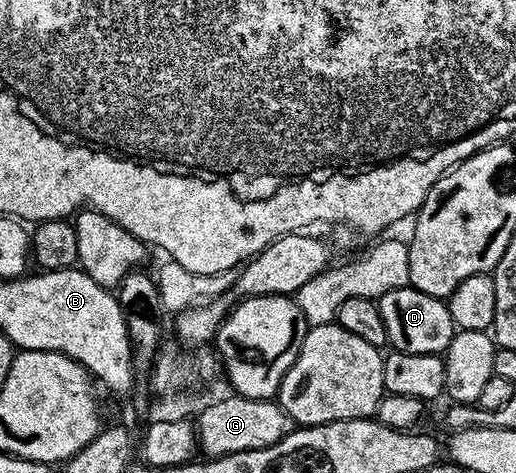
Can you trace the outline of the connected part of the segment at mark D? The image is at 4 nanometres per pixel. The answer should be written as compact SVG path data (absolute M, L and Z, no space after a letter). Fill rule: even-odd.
M409 285L389 290L379 298L381 322L385 327L388 344L402 353L419 355L441 355L449 348L458 327L451 319L448 300L432 297Z

